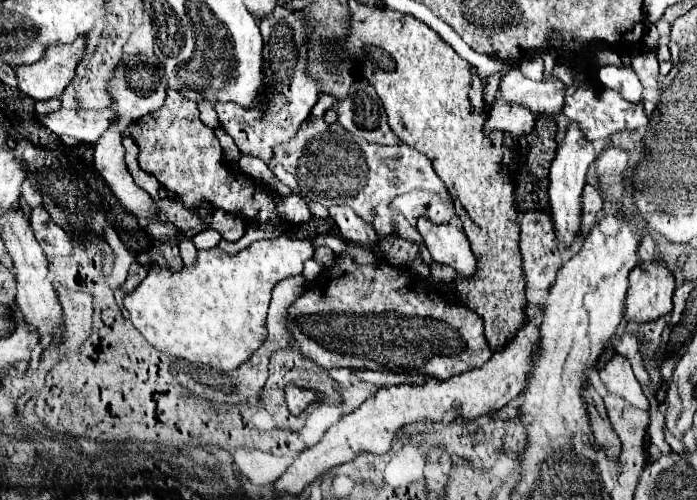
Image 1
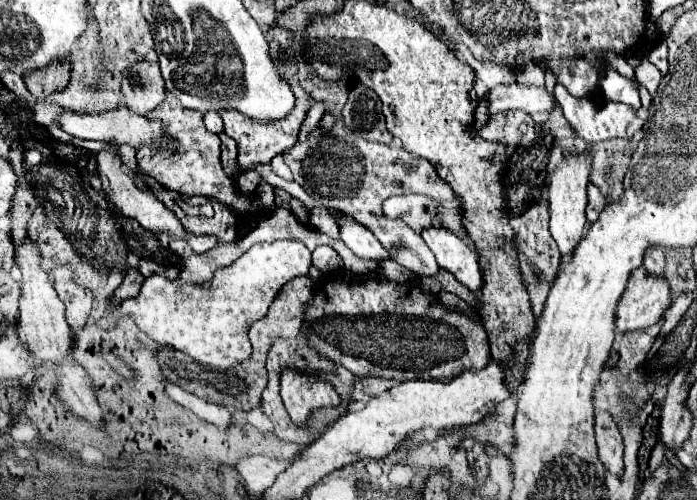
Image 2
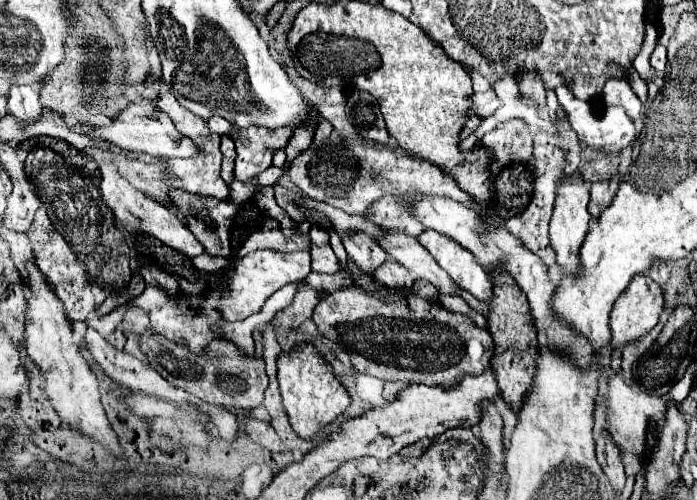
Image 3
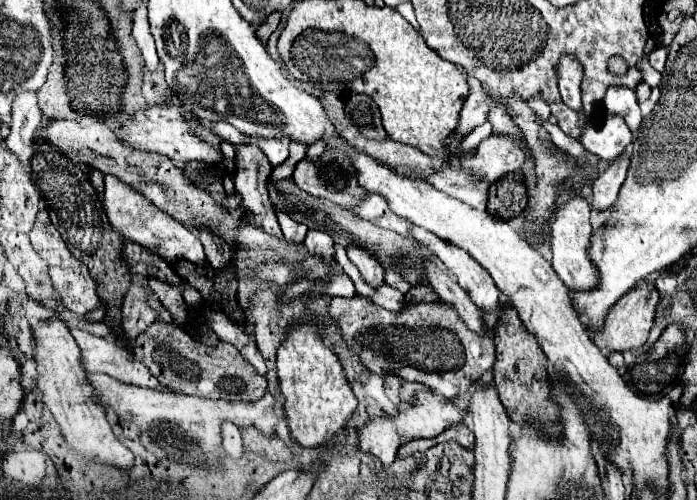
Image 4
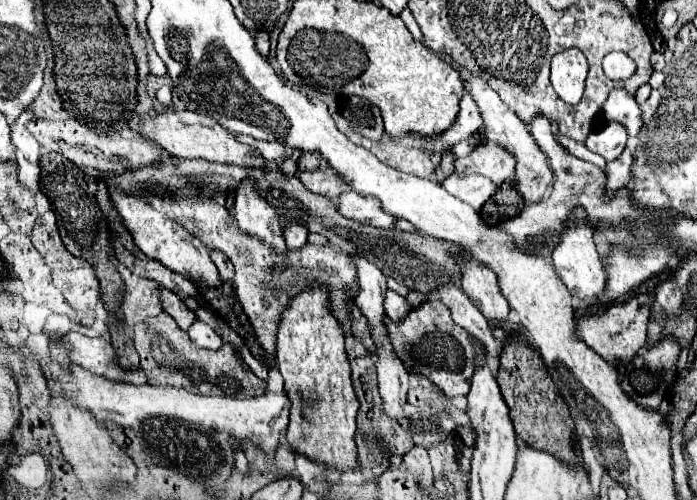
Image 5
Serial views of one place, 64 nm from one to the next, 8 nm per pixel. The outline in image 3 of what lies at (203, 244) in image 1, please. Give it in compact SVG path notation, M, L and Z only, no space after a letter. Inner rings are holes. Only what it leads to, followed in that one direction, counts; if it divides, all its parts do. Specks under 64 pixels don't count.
M102 164L100 166L102 172L102 180L100 180L100 190L102 190L102 198L104 204L110 208L110 212L114 214L114 224L124 228L128 234L148 234L158 238L162 244L172 246L176 252L186 254L188 258L196 258L204 252L204 246L196 240L196 236L184 226L184 222L174 214L174 210L166 208L164 204L154 202L152 198L148 198L146 194L142 194L140 190L136 190L134 186L130 186L118 172L114 164Z

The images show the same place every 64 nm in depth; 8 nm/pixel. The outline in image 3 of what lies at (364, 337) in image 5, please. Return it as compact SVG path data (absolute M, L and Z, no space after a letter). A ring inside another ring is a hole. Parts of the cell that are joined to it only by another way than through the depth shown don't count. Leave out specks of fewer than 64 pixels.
M356 286L322 294L320 298L312 314L318 330L342 346L350 354L352 366L362 374L448 388L448 384L456 384L464 376L480 376L490 368L494 356L492 336L468 316L422 300L412 290L392 290L390 302L380 302Z

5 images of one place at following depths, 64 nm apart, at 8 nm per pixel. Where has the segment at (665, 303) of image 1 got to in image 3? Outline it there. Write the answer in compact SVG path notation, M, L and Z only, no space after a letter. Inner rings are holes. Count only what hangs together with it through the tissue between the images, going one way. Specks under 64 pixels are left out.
M636 276L632 284L624 290L624 294L616 300L612 312L610 312L610 328L612 328L612 340L610 346L618 348L620 344L632 344L642 340L658 322L658 316L662 312L662 290L660 286L648 278L648 276Z

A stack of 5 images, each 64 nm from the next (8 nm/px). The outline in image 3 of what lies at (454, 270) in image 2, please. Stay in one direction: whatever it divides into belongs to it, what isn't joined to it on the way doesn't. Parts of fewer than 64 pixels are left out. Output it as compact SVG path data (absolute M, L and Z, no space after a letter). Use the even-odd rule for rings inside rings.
M424 230L418 236L418 242L428 248L428 252L436 258L436 262L454 278L454 282L470 292L480 302L490 304L494 296L494 284L490 280L490 274L480 268L472 252L456 244L452 238L438 234L434 230Z

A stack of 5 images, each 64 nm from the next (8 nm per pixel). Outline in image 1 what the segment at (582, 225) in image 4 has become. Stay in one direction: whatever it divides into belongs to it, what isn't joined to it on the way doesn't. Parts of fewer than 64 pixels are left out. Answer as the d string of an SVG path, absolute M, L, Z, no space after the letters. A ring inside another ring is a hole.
M568 124L564 136L560 136L558 142L558 152L556 158L552 160L550 166L550 186L548 186L548 198L550 198L550 216L552 216L552 224L556 234L560 236L564 246L572 246L574 238L580 234L580 204L582 204L582 190L586 186L586 174L590 164L596 160L596 150L592 146L592 142L584 142L580 144L582 132L576 124Z

